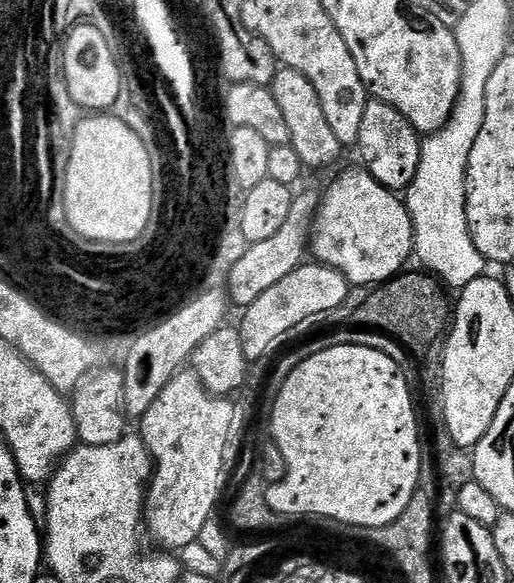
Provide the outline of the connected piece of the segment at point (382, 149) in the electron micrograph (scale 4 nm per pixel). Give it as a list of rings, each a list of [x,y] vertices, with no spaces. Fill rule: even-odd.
[[[371,99],[365,104],[355,149],[361,152],[360,164],[380,185],[394,191],[405,191],[419,169],[422,138],[416,127],[399,111],[395,111],[395,107]]]

